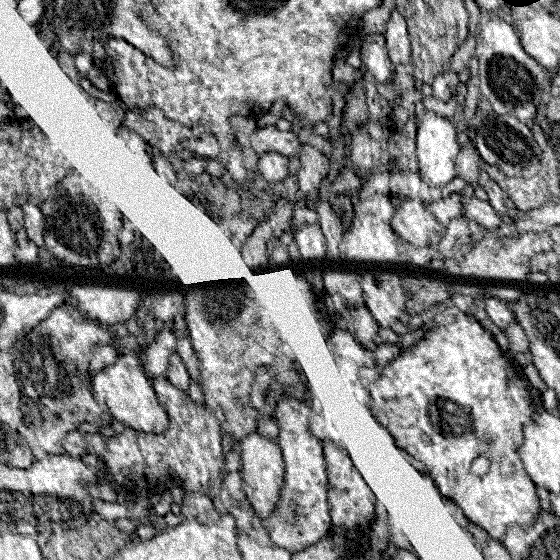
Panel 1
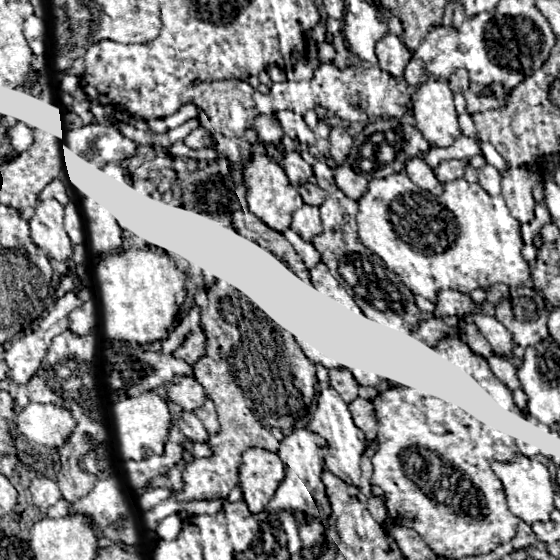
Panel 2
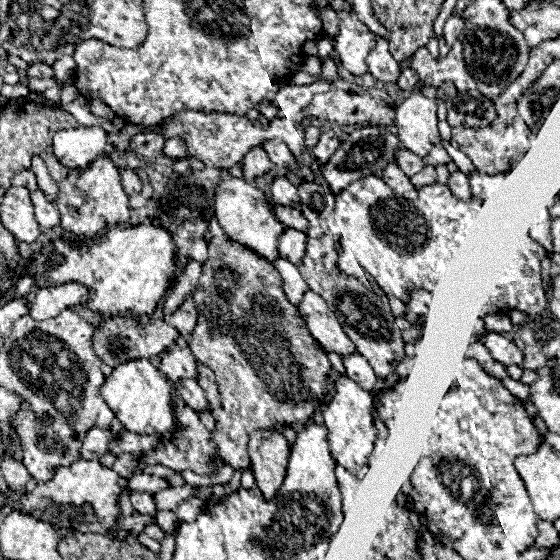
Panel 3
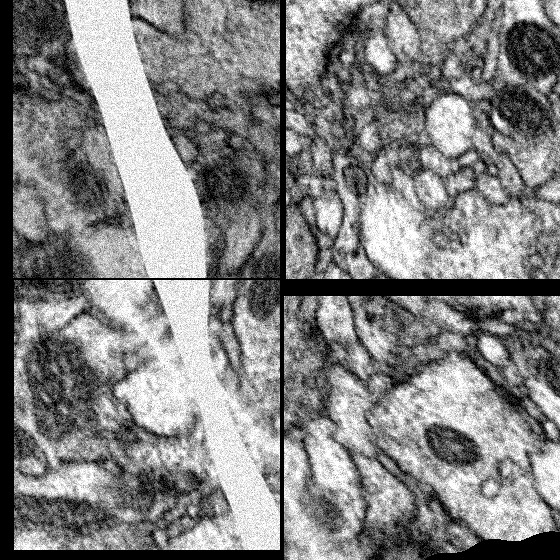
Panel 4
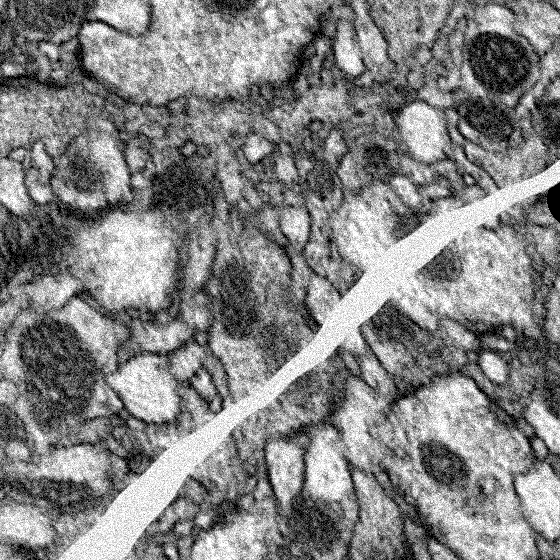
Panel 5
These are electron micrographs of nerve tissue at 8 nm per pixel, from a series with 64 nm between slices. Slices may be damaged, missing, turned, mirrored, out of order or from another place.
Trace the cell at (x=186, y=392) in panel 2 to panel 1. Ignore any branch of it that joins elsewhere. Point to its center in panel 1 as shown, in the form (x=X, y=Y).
(x=154, y=358)

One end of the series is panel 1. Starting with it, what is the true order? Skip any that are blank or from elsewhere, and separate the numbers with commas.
1, 4, 5, 3, 2

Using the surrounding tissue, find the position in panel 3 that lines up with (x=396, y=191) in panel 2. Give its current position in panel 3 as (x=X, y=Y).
(x=376, y=192)

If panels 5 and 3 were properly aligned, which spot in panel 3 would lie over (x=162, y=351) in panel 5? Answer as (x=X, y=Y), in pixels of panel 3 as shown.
(x=144, y=355)

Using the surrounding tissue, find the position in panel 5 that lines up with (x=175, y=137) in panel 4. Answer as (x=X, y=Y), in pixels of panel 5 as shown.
(x=128, y=142)

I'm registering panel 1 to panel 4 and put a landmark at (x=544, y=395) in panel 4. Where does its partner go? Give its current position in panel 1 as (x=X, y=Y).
(x=548, y=361)

